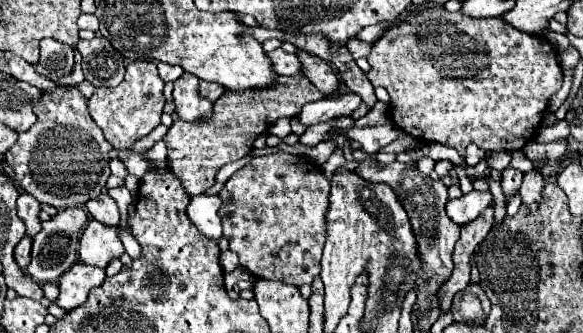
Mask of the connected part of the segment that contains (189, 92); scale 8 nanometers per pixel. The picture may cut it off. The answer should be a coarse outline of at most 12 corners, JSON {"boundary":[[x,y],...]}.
{"boundary":[[175,80],[175,114],[185,122],[213,116],[213,102],[199,96],[199,80]]}

